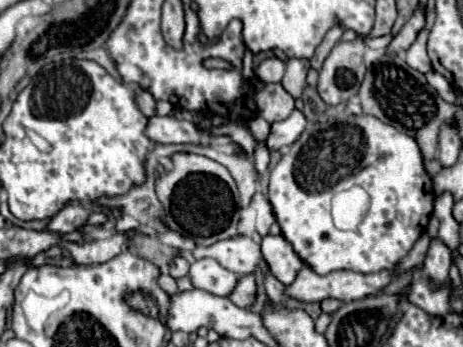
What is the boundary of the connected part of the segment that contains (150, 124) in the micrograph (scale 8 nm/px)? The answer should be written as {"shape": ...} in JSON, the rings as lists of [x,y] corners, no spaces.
{"shape":[[[153,115],[147,121],[145,135],[155,143],[199,143],[201,131],[191,121]]]}

